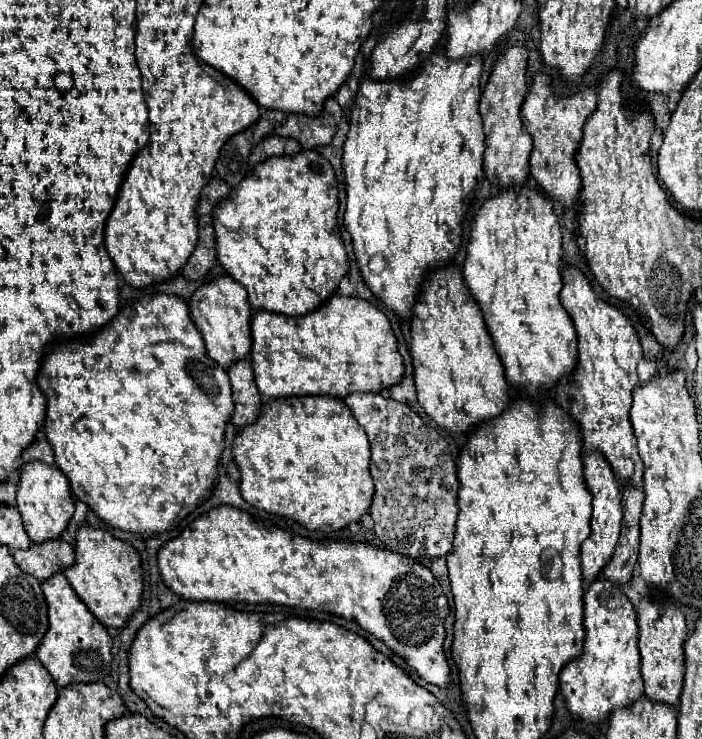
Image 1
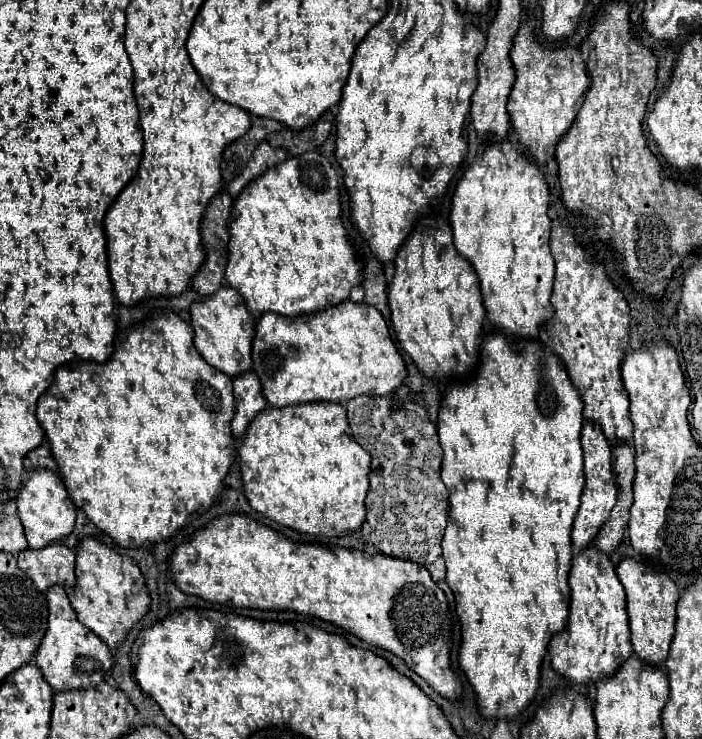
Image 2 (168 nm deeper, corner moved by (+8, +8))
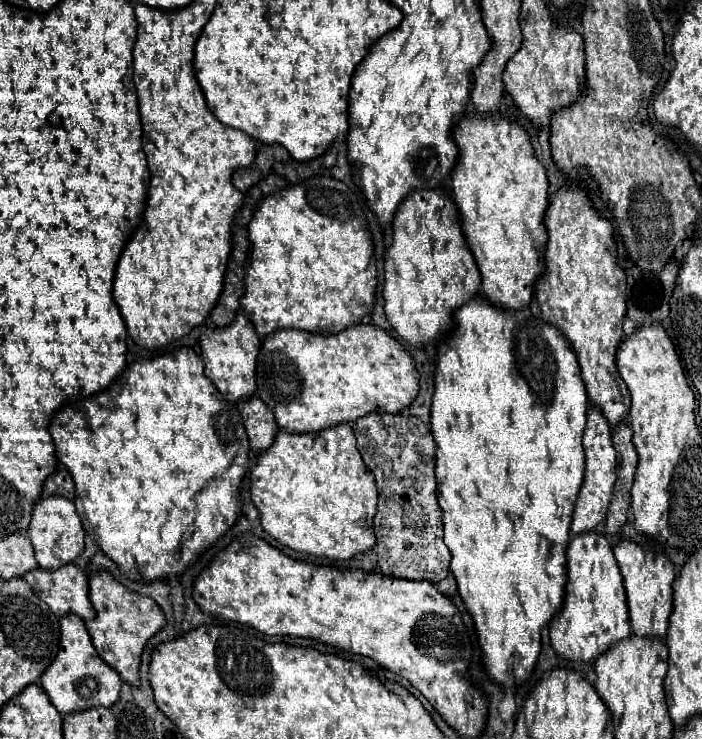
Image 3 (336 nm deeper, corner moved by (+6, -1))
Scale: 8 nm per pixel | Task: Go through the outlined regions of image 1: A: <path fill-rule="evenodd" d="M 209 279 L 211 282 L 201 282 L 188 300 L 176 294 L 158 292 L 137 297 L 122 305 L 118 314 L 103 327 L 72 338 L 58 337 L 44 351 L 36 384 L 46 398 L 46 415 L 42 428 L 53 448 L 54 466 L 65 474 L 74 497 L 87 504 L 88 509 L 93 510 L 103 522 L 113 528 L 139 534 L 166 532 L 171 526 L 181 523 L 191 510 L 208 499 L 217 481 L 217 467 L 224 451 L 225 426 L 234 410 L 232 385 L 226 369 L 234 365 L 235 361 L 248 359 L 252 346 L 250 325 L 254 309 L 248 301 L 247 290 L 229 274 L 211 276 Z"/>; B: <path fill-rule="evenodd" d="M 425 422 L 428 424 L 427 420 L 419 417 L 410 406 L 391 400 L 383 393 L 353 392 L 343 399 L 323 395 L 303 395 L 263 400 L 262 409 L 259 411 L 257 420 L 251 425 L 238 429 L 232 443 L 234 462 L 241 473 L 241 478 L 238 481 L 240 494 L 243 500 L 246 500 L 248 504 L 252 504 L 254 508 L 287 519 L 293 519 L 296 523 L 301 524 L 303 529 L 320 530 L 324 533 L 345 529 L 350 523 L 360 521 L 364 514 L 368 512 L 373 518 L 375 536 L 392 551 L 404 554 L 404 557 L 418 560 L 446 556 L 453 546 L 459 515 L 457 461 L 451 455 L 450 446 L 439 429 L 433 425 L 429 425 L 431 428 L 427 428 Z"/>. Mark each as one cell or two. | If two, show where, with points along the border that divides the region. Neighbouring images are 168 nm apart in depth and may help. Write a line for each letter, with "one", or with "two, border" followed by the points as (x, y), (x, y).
A: two, border (187, 300), (191, 321), (201, 335), (206, 353), (225, 369)
B: two, border (343, 399), (354, 419), (364, 430), (369, 445), (369, 473), (373, 493), (368, 511)

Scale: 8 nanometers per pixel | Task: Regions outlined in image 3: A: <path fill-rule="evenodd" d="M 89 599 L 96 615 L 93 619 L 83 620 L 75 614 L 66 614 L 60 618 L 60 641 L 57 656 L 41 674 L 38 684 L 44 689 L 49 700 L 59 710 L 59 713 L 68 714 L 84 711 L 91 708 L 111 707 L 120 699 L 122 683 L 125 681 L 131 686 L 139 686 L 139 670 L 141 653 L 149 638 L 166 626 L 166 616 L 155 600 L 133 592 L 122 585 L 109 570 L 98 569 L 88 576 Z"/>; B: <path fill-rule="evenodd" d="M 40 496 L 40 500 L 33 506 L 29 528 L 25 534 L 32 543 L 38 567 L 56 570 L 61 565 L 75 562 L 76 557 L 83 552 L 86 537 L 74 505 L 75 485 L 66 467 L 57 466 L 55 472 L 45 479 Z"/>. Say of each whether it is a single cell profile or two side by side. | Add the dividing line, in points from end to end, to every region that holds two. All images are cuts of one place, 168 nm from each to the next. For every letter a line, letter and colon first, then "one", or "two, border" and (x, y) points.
A: two, border (84, 620), (84, 627), (88, 632), (94, 649), (124, 681)
B: two, border (41, 497), (60, 494), (73, 502)

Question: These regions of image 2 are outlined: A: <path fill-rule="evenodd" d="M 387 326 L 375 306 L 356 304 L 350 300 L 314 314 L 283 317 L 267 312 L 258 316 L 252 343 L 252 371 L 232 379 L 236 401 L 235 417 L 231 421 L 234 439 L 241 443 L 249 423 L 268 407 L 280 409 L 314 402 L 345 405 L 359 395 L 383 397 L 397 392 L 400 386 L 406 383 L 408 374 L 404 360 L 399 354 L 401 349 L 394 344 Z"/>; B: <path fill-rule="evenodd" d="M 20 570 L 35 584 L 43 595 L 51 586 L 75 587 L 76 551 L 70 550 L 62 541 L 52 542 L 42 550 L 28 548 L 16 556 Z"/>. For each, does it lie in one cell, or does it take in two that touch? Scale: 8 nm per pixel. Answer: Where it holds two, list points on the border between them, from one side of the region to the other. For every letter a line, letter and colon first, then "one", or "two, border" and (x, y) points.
A: two, border (252, 371), (260, 382), (263, 397), (268, 406)
B: one

